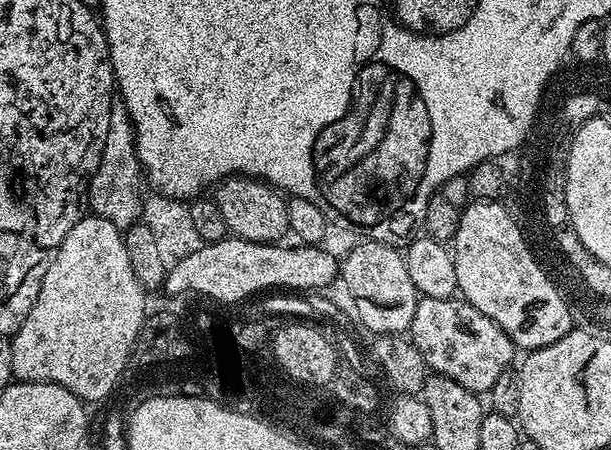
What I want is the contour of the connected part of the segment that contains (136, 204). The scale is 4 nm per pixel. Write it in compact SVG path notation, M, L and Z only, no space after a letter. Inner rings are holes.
M117 99L112 105L103 153L89 183L86 202L90 212L96 218L110 221L122 231L137 223L144 214L143 191L139 189L139 177L141 178L141 170L134 141L134 125L125 103Z

